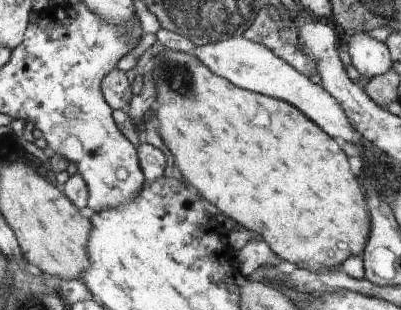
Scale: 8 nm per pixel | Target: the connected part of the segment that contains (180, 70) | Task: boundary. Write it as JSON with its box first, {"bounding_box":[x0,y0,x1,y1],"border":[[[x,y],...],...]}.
{"bounding_box":[149,48,371,272],"border":[[[165,48],[164,51],[152,58],[149,67],[152,69],[157,90],[158,110],[154,114],[160,122],[161,138],[174,156],[175,166],[180,170],[183,179],[190,184],[193,191],[215,205],[224,216],[234,220],[245,230],[258,233],[276,256],[302,270],[308,272],[332,270],[336,266],[342,266],[346,259],[362,255],[370,236],[371,225],[367,197],[364,195],[361,179],[354,176],[347,156],[330,135],[327,135],[316,123],[313,123],[290,103],[233,85],[228,79],[212,73],[193,54]]]}

